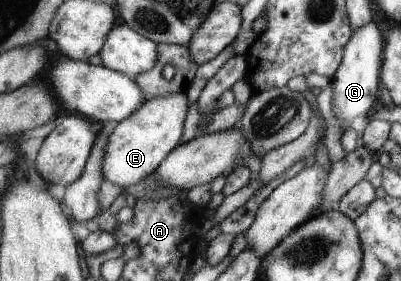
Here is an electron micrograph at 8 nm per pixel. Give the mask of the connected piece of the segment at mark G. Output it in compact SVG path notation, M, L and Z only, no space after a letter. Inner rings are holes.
M372 20L370 24L365 24L362 28L353 31L353 35L346 46L342 64L331 79L332 110L335 113L339 127L346 124L350 125L358 114L367 114L368 116L379 105L380 82L384 64L385 36L380 30L380 26Z

